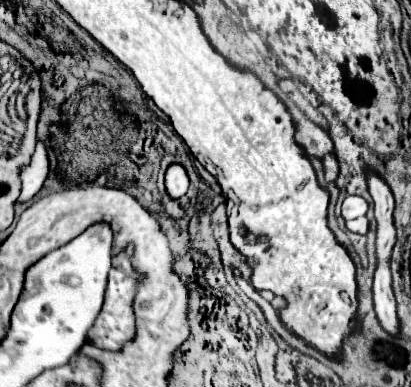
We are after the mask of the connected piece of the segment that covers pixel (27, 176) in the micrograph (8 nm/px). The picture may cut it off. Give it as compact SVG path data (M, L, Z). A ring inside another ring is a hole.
M40 140L36 146L36 152L32 154L30 164L20 168L20 182L22 182L22 194L18 202L30 202L44 186L46 178L50 174L50 160L48 160L48 148Z

